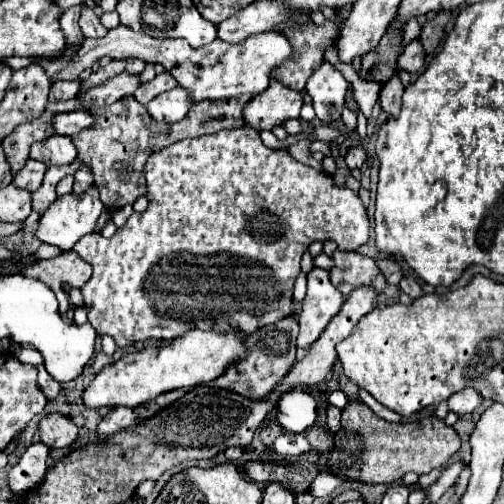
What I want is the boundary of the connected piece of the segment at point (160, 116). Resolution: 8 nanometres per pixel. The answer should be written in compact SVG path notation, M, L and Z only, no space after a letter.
M174 87L146 103L146 109L158 123L176 123L188 113L190 99L186 99L186 91L182 91L182 87Z

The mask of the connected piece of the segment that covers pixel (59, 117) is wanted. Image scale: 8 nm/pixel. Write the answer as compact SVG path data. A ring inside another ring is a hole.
M68 111L68 113L56 113L50 119L52 129L58 135L74 135L82 131L82 127L88 127L92 123L88 111Z

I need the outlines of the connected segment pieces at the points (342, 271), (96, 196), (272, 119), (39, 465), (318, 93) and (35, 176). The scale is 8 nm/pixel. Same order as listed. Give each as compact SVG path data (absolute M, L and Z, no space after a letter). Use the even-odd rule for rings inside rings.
M336 249L332 259L334 259L334 267L330 269L330 281L342 295L348 295L352 289L366 283L374 283L378 293L382 293L386 285L386 277L382 275L382 271L378 269L372 257L362 255L358 251Z
M90 185L90 191L86 191L82 195L76 195L76 193L62 195L54 201L54 205L50 205L46 215L40 217L36 235L38 235L38 239L42 239L42 243L50 243L50 245L60 247L62 251L70 251L80 237L94 231L96 221L102 215L102 211L104 211L104 203L100 201L100 193L98 193L96 185Z
M278 79L270 81L270 87L254 95L244 107L244 121L256 129L272 129L286 119L300 117L300 109L304 105L304 93L282 85Z
M38 441L38 443L32 443L24 455L20 457L20 461L8 471L8 483L10 483L10 491L14 495L22 495L26 493L30 487L36 487L44 473L46 473L46 467L48 467L48 453L50 449Z
M322 63L306 83L306 93L312 97L316 117L324 123L334 123L342 115L348 81L330 63Z
M28 159L26 165L14 175L12 185L20 187L20 189L26 189L26 191L34 191L42 183L42 179L44 179L44 171L46 171L44 163Z

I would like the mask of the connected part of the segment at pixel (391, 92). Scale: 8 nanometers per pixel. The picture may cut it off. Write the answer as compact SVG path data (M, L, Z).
M394 75L390 81L386 81L382 85L382 91L380 91L380 107L396 117L398 111L400 111L400 105L402 105L402 93L404 93L404 85L400 81L398 75Z

